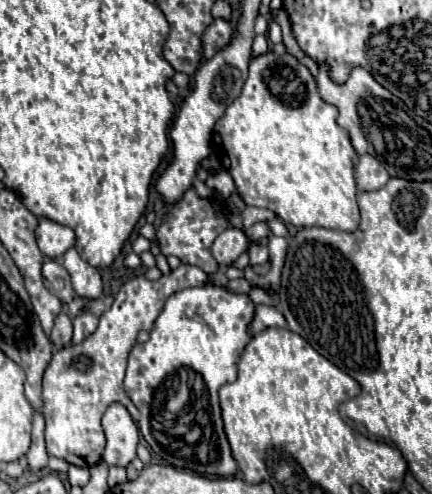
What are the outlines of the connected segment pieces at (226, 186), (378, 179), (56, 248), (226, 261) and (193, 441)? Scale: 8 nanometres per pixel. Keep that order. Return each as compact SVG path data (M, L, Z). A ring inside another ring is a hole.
M227 170L215 175L209 175L205 184L211 189L216 187L216 191L224 195L225 199L229 198L231 193L233 194L236 191L234 181Z
M363 155L355 167L355 179L359 191L377 191L389 181L389 173L375 157Z
M39 219L35 237L37 237L41 253L45 253L49 259L63 257L63 253L75 245L73 229L49 219Z
M227 229L223 231L215 243L213 243L213 257L215 261L223 267L223 265L233 265L237 261L237 257L241 253L245 253L249 249L249 239L245 237L245 233L241 229Z
M205 283L201 287L189 287L171 295L165 309L157 317L149 341L139 343L129 353L129 365L125 373L125 393L141 411L139 431L149 443L149 447L165 461L175 467L189 469L205 477L227 477L237 473L237 463L231 455L227 435L223 431L221 407L219 407L219 387L233 383L237 379L237 363L251 341L249 325L255 317L255 303L249 295L237 295L225 287Z

